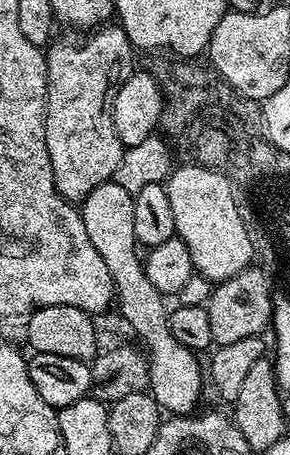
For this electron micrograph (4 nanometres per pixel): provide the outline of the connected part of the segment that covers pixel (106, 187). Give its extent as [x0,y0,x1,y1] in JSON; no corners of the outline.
[81,182,205,415]

